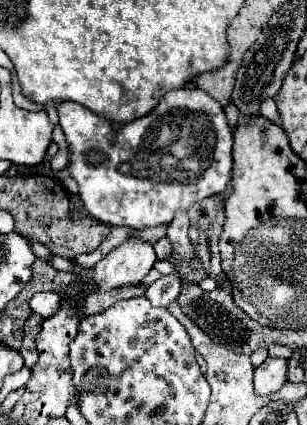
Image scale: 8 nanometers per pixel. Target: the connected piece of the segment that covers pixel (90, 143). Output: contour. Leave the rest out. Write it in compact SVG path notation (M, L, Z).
M179 88L167 92L147 116L137 120L139 124L125 124L121 132L115 132L107 118L103 120L103 116L75 102L61 102L57 106L57 114L59 126L63 128L69 146L69 176L79 184L79 196L87 212L107 226L127 226L133 230L143 230L147 226L169 224L175 210L187 210L197 200L221 194L231 180L231 128L221 104L197 88Z

